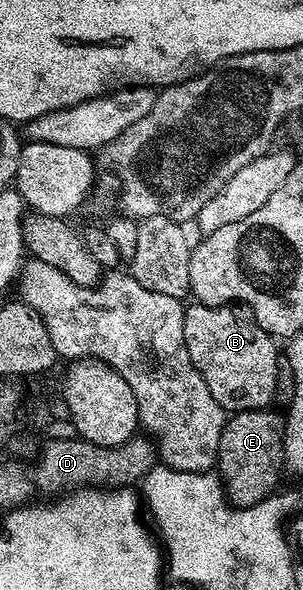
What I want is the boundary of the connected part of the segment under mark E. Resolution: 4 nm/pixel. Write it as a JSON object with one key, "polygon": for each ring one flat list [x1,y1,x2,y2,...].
{"polygon":[[274,409,235,411,220,433,216,474,226,489,226,498,236,507,255,507,269,500,278,478,284,475,286,420]]}

